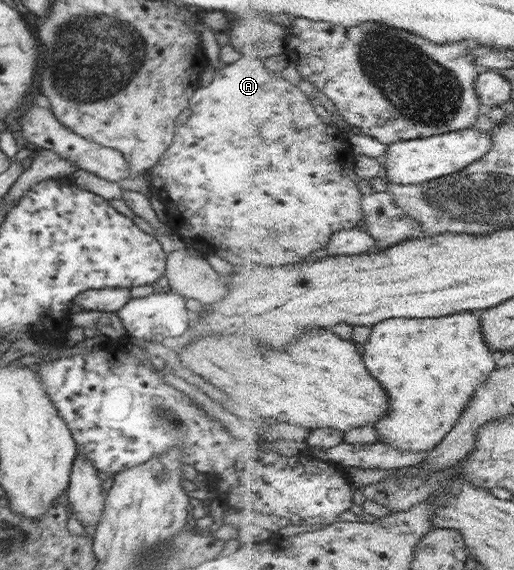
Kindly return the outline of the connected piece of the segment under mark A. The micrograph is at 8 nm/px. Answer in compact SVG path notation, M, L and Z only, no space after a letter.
M246 53L235 63L216 70L209 85L197 87L190 97L188 109L192 110L191 117L185 124L176 127L175 138L167 152L149 170L151 173L149 186L165 205L168 215L166 224L172 233L184 239L188 246L197 248L203 256L211 254L219 257L226 268L233 265L237 267L263 264L281 266L289 263L298 265L311 253L327 249L335 233L358 227L365 220L363 207L365 195L359 189L361 179L357 175L357 154L349 141L349 132L334 126L315 100L308 96L300 85L285 79L281 75L279 63L270 61L262 54Z

